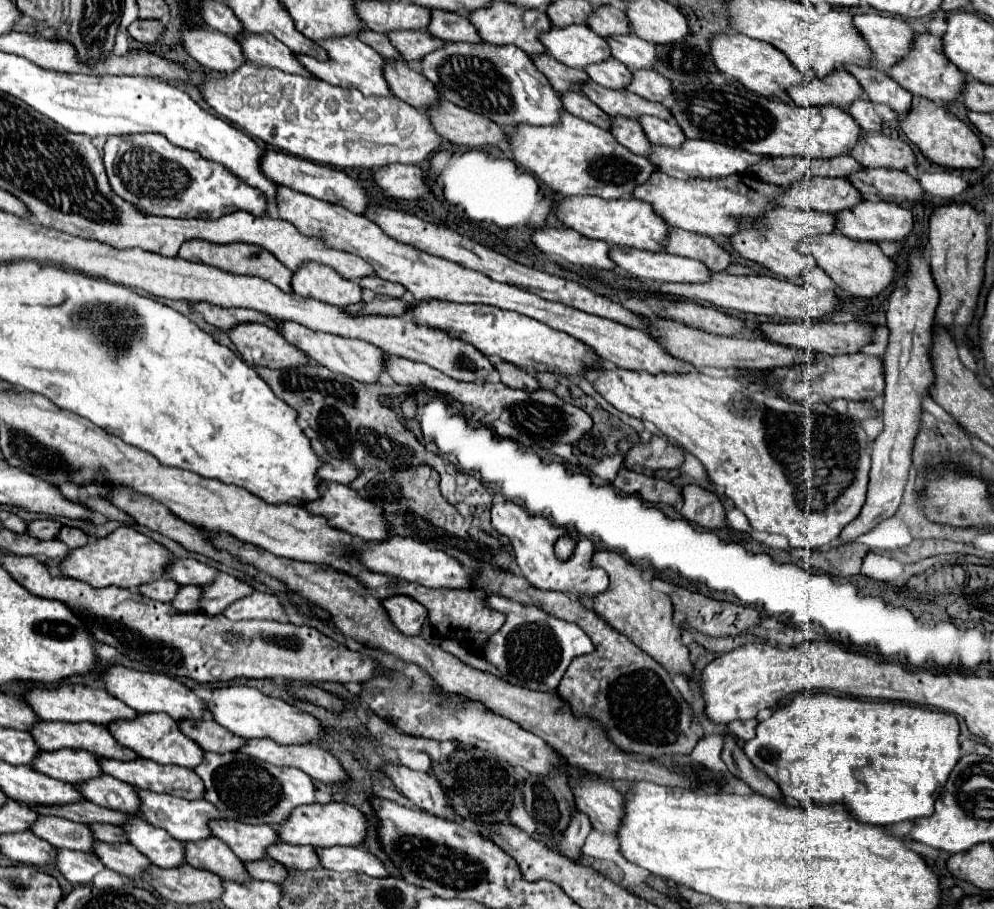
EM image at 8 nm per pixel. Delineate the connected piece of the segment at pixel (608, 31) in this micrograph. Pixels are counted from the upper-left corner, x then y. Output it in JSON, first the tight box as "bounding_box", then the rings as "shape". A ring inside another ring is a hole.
{"bounding_box":[588,5,632,39],"shape":[[[612,5],[596,9],[596,13],[590,17],[588,27],[604,39],[632,33],[632,27],[630,27],[626,13],[620,11],[618,7],[612,7]]]}

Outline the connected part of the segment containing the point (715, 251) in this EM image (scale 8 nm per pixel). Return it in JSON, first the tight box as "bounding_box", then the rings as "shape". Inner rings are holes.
{"bounding_box":[666,229,732,271],"shape":[[[672,229],[666,245],[668,253],[698,259],[708,265],[712,271],[724,271],[728,265],[732,265],[730,253],[726,253],[712,237],[690,233],[684,229]]]}

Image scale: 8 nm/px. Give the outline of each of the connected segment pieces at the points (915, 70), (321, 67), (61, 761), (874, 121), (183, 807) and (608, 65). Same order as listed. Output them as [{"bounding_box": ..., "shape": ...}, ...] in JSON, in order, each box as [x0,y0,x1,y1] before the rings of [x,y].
[{"bounding_box":[888,31,968,105],"shape":[[[922,31],[922,33],[916,35],[912,51],[900,63],[896,63],[894,69],[888,71],[888,75],[896,83],[900,83],[904,89],[908,89],[912,95],[930,99],[930,101],[934,101],[938,105],[952,103],[958,97],[962,97],[962,91],[964,91],[962,87],[966,87],[966,83],[968,83],[966,75],[954,63],[950,63],[948,57],[944,55],[942,41],[936,39],[934,35],[930,35],[928,31]]]},{"bounding_box":[296,37,392,97],"shape":[[[354,37],[354,39],[330,39],[330,43],[318,43],[318,45],[324,47],[328,57],[330,57],[326,63],[322,63],[314,57],[308,57],[308,55],[296,55],[298,61],[302,65],[306,65],[306,69],[310,73],[314,73],[318,79],[322,79],[326,83],[332,83],[332,85],[346,87],[346,89],[358,89],[362,95],[392,97],[388,81],[384,79],[386,59],[378,51],[374,51],[370,45],[362,43],[358,37]]]},{"bounding_box":[34,751,104,785],"shape":[[[44,751],[38,757],[38,763],[34,763],[34,769],[52,779],[66,781],[72,785],[80,785],[84,781],[104,775],[100,767],[100,757],[90,755],[90,751]]]},{"bounding_box":[848,99,884,133],"shape":[[[858,99],[858,103],[850,105],[848,113],[856,119],[856,123],[866,131],[866,133],[880,133],[884,119],[874,111],[874,105],[868,99]]]},{"bounding_box":[138,791,222,843],"shape":[[[138,791],[140,799],[142,799],[142,815],[148,823],[152,823],[154,827],[162,827],[166,829],[174,839],[184,841],[184,843],[196,843],[200,839],[208,839],[212,837],[212,829],[210,829],[210,821],[214,819],[222,819],[222,813],[212,805],[206,803],[204,799],[200,801],[186,801],[182,797],[174,797],[174,795],[162,795],[162,793],[150,793],[150,791]]]},{"bounding_box":[586,59,632,91],"shape":[[[608,59],[606,63],[590,65],[586,73],[590,75],[594,83],[606,89],[614,89],[614,91],[626,91],[628,85],[632,83],[632,71],[626,65],[618,63],[616,59]]]}]

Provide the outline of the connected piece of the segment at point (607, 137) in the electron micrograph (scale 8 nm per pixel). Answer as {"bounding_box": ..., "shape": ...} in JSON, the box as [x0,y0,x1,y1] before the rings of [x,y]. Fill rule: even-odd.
{"bounding_box":[510,113,654,199],"shape":[[[562,113],[562,123],[552,127],[518,125],[518,129],[510,133],[510,151],[526,171],[564,197],[596,195],[602,199],[626,199],[632,197],[634,187],[646,183],[654,171],[652,163],[622,147],[610,131],[570,113]]]}

